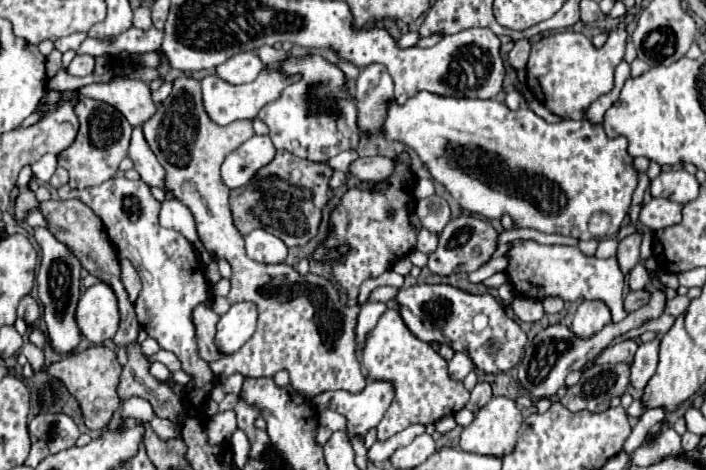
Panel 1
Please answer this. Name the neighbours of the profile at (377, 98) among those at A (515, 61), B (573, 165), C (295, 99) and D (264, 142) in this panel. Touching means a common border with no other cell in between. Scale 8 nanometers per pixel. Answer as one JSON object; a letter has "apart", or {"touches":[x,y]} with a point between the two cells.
{"A":"apart","B":{"touches":[385,113]},"C":{"touches":[357,110]},"D":"apart"}

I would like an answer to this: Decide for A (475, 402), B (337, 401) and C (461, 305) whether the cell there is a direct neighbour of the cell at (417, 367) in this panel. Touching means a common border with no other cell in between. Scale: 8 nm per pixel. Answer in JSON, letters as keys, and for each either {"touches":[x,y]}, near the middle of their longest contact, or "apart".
{"A":{"touches":[468,399]},"B":{"touches":[391,400]},"C":{"touches":[413,333]}}

